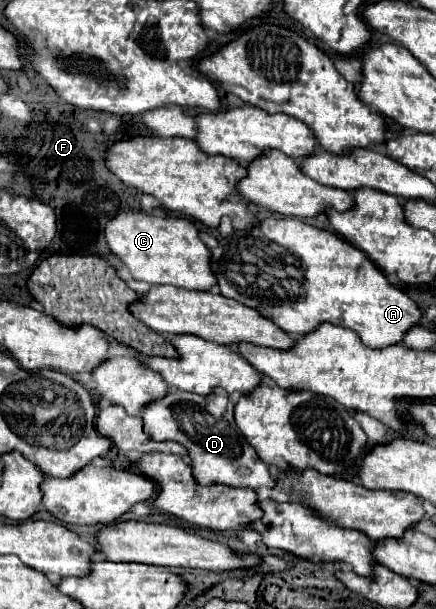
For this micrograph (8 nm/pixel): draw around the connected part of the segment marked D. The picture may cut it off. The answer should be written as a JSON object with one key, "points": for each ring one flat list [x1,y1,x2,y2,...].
{"points":[[172,390,160,402,152,402,148,408,144,408,142,412,144,430,154,440,172,440,182,444,190,452,192,468,196,472,198,482,202,484,220,482,252,490,258,490,262,486,274,488,276,480,270,474,270,466,258,458,252,446,248,446,234,418,232,420,226,418,226,406,228,406,228,396,224,392,220,394,214,392,212,396,204,398,192,392]]}

